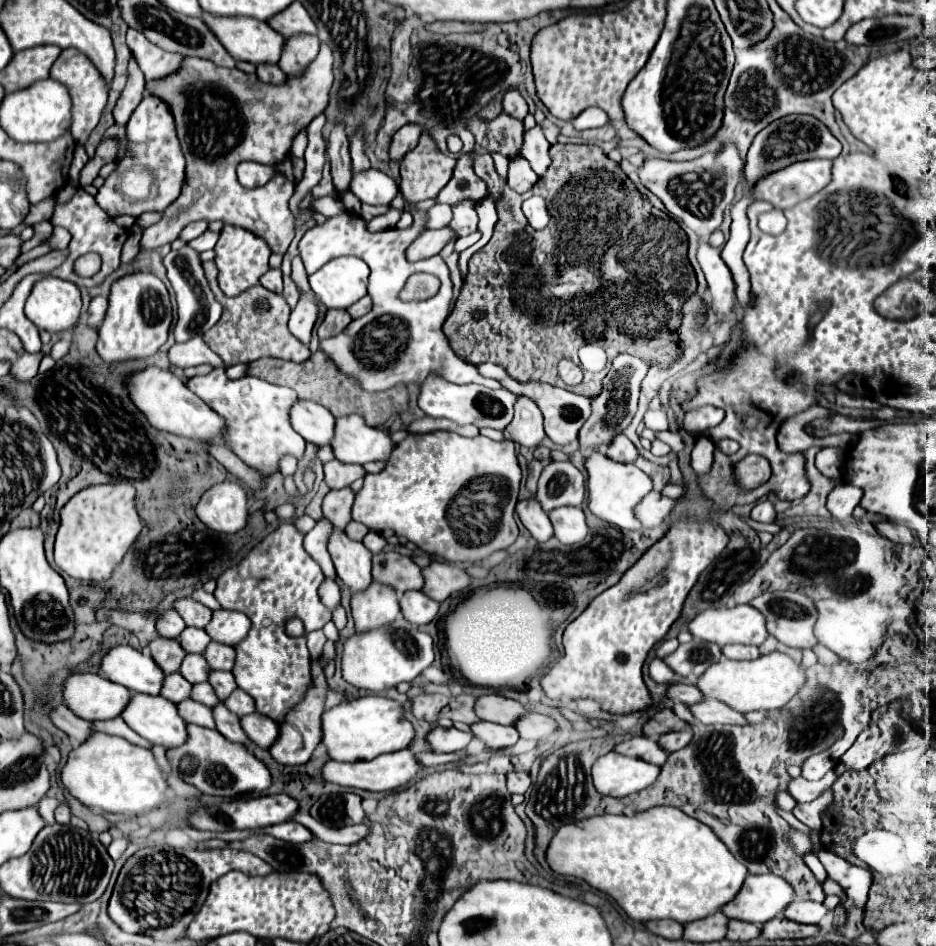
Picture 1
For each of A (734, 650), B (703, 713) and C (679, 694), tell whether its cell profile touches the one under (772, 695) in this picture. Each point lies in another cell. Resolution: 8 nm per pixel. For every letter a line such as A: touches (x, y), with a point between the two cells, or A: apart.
A: touches (740, 659)
B: touches (723, 703)
C: touches (700, 691)

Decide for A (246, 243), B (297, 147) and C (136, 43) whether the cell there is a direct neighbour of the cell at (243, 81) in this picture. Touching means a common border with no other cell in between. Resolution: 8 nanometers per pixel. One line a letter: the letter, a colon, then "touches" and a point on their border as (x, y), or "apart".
A: touches (252, 233)
B: touches (294, 137)
C: touches (169, 74)

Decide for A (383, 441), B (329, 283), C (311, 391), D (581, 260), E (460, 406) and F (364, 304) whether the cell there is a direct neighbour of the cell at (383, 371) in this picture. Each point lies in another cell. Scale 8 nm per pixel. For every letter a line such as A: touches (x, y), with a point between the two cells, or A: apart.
A: apart
B: touches (351, 255)
C: touches (356, 377)
D: touches (451, 346)
E: touches (461, 384)
F: touches (370, 307)

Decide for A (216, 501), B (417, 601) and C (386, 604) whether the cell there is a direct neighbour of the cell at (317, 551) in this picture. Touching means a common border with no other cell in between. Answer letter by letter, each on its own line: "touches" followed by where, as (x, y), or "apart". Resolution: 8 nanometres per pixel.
A: apart
B: apart
C: apart

